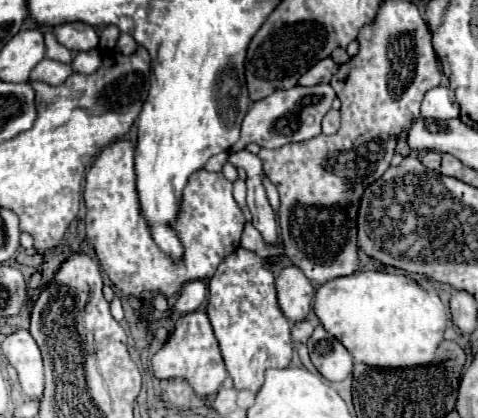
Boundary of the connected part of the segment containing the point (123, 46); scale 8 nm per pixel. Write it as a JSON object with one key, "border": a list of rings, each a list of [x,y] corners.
{"border":[[[121,33],[119,41],[117,41],[117,51],[123,55],[133,55],[137,51],[137,43],[129,33]]]}

